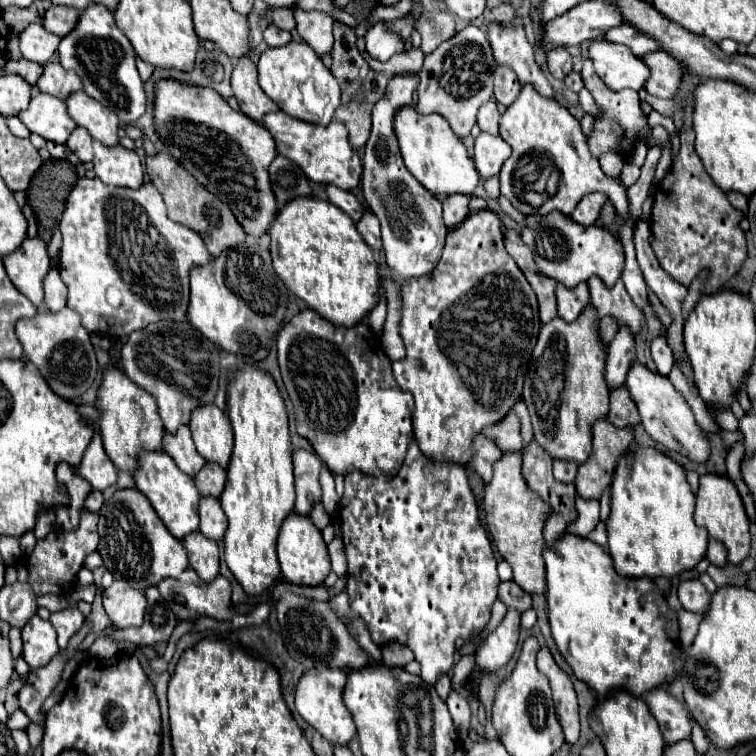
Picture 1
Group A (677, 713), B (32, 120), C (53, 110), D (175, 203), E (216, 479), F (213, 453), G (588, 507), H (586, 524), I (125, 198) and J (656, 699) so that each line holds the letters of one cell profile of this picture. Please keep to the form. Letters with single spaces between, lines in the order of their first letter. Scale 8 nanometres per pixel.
A J
B C
D
E
F
G H
I

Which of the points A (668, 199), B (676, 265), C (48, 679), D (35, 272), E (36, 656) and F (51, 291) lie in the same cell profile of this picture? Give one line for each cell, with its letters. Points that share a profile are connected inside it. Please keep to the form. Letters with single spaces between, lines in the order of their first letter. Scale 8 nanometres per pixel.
A B
C
D
E
F

